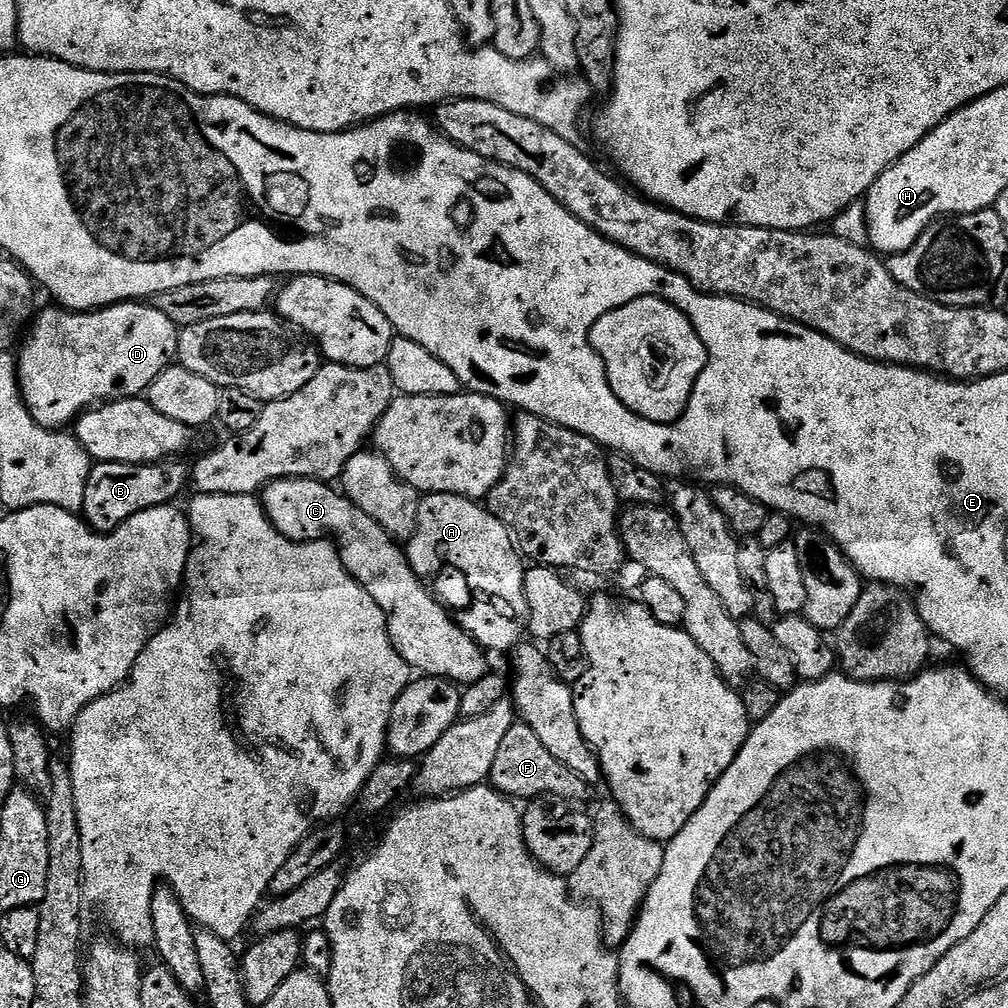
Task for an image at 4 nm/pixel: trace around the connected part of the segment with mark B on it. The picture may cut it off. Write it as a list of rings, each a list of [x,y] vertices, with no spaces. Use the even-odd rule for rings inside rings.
[[[172,458],[161,460],[154,464],[127,464],[126,462],[97,463],[89,474],[89,480],[86,482],[85,500],[82,509],[83,519],[88,527],[94,529],[95,532],[110,533],[118,526],[125,524],[134,514],[144,512],[148,508],[157,508],[163,504],[172,504],[175,501],[175,496],[184,487],[187,489],[190,484],[189,465],[187,463],[185,465],[176,463],[180,462]]]

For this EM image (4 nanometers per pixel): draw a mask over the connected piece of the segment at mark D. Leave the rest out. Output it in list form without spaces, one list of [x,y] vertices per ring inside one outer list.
[[[121,302],[91,312],[74,312],[63,306],[51,307],[40,317],[35,317],[32,333],[24,349],[18,352],[24,400],[32,416],[44,428],[64,430],[90,408],[113,400],[143,397],[154,378],[158,378],[158,374],[162,374],[176,356],[178,326],[151,303]]]

